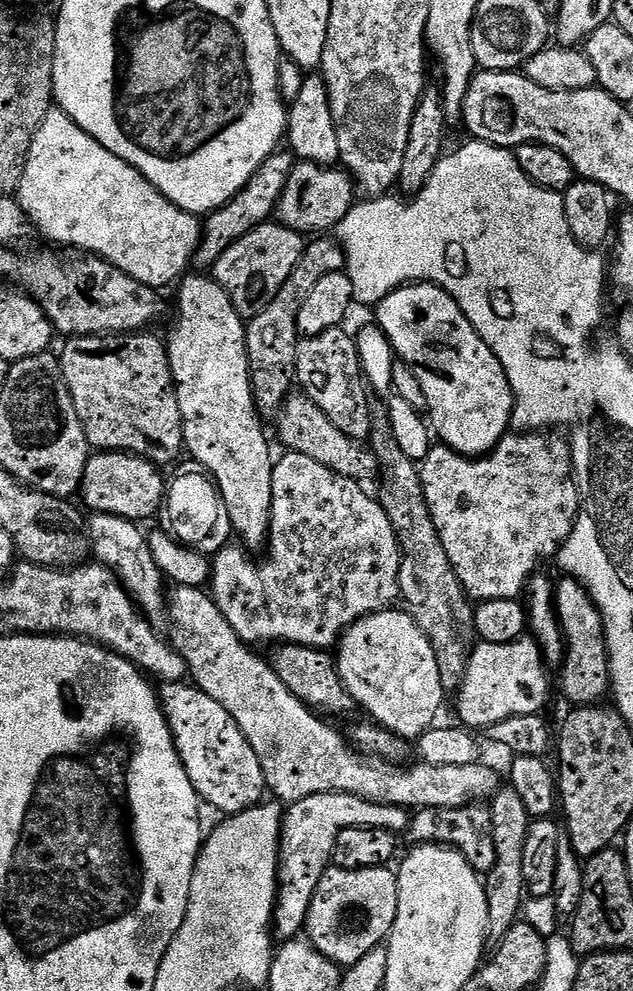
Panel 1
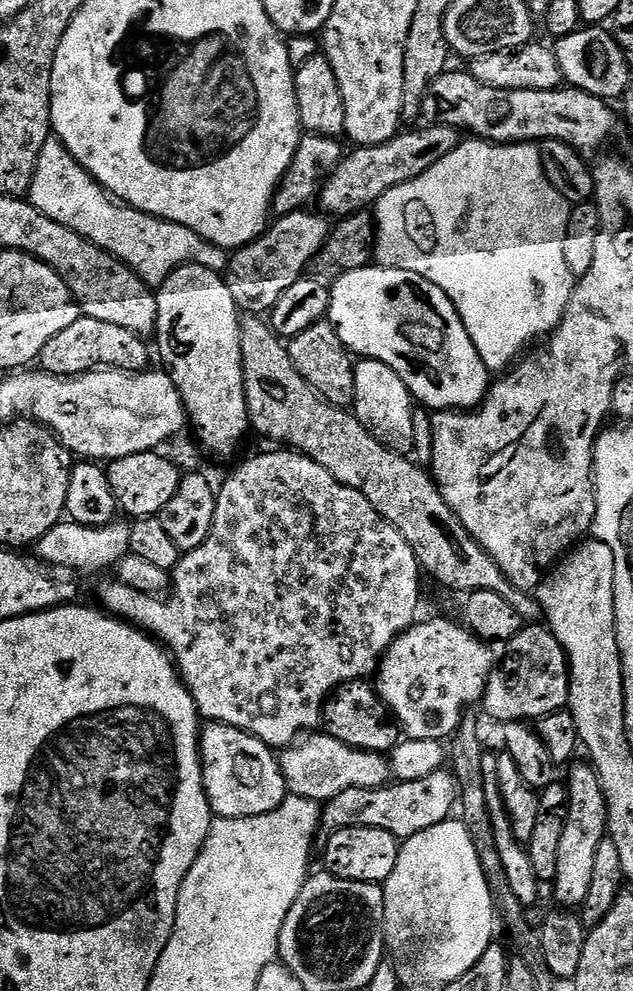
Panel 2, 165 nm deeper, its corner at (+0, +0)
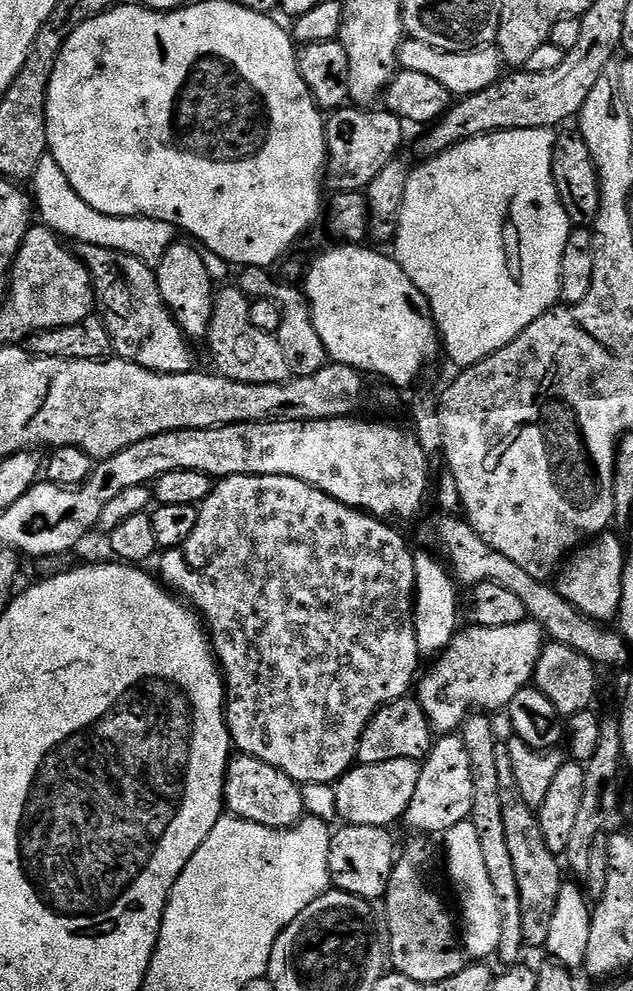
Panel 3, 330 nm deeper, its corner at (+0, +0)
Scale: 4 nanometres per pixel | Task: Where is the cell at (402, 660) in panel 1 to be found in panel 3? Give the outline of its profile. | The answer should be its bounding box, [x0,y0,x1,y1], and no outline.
[418,619,546,734]

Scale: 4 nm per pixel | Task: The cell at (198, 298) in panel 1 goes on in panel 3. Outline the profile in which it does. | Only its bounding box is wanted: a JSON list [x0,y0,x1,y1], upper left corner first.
[155,242,214,341]

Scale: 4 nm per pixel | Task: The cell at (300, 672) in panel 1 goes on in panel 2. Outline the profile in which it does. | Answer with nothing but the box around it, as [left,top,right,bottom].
[322,678,402,754]

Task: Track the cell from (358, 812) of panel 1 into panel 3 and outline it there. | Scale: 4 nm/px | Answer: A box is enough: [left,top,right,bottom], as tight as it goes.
[403,735,474,834]

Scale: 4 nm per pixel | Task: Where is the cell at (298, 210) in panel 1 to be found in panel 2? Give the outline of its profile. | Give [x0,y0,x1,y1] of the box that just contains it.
[319,123,462,218]

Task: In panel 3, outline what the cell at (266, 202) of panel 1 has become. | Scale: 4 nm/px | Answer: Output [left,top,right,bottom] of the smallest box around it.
[324,106,405,193]

